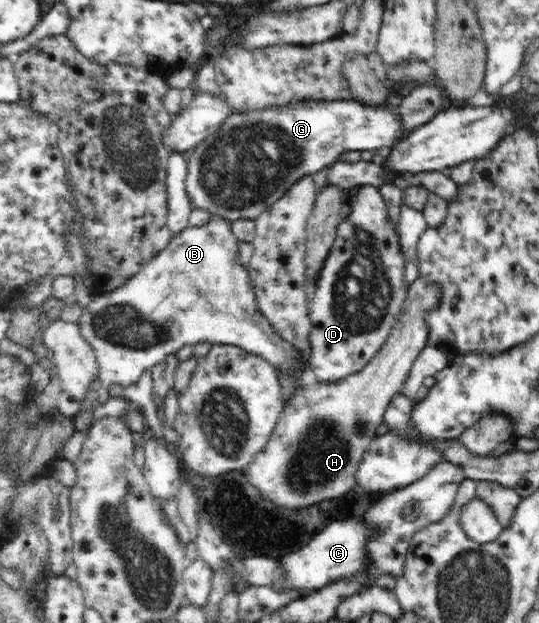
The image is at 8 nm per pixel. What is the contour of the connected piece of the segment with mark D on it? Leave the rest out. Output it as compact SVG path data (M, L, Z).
M360 185L358 189L356 195L346 200L352 211L338 224L331 253L316 275L316 283L310 289L307 303L311 321L308 365L312 367L318 382L336 382L364 369L364 365L386 343L408 293L404 285L405 257L400 247L401 237L398 228L394 230L388 221L388 210L380 190L373 185Z

